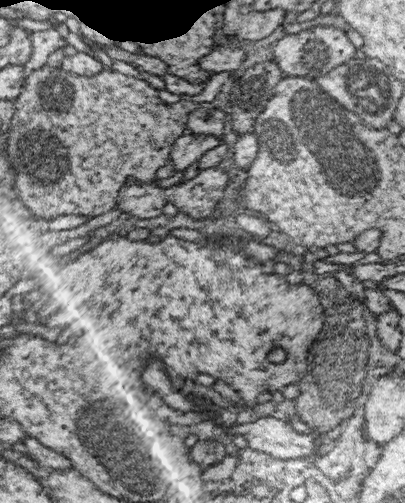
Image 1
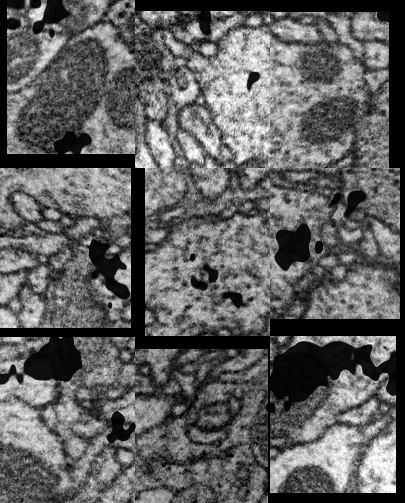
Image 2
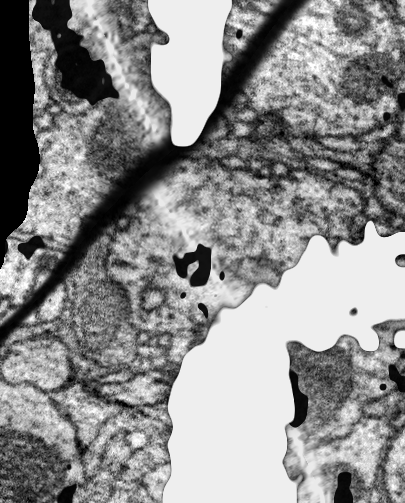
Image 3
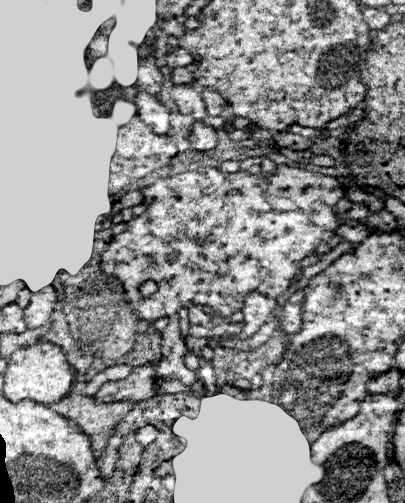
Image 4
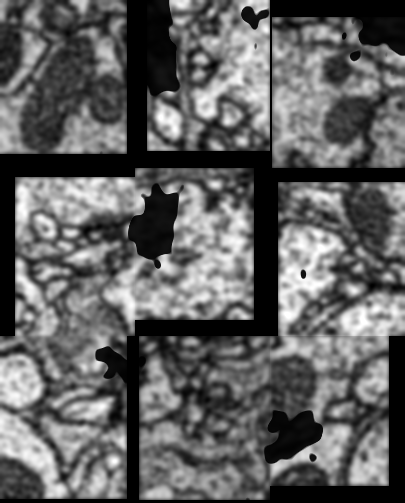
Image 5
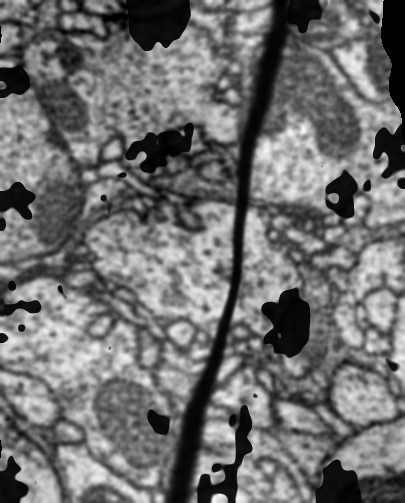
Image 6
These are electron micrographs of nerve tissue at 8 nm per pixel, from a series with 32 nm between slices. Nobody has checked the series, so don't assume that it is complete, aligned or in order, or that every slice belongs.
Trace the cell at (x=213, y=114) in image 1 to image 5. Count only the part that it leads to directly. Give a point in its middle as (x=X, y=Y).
(x=197, y=58)

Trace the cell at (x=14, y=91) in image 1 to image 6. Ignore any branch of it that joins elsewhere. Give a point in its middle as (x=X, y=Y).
(x=7, y=35)

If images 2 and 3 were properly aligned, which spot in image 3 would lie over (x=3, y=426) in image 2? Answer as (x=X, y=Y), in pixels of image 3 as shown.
(x=12, y=408)

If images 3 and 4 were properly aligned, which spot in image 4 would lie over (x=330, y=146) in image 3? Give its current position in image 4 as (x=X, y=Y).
(x=309, y=136)

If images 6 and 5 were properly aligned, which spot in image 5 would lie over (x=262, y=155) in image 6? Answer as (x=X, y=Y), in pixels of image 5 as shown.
(x=114, y=141)

